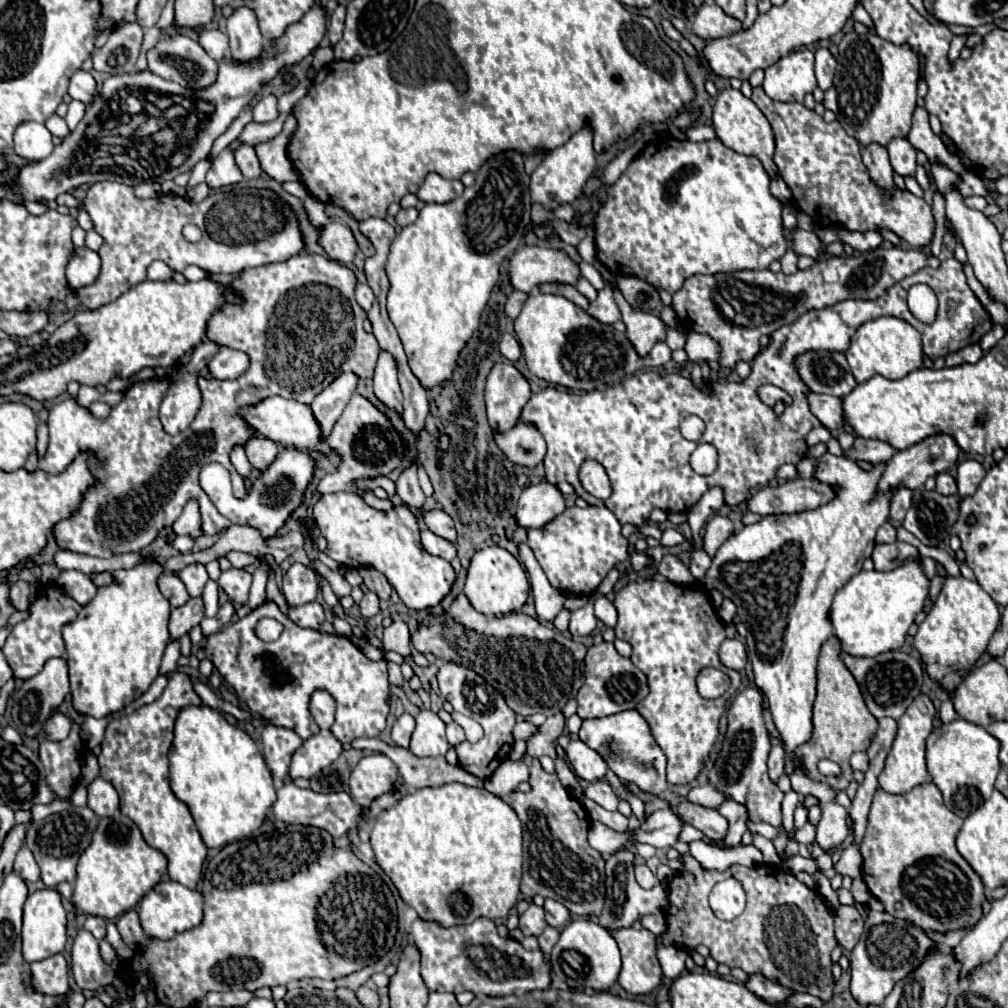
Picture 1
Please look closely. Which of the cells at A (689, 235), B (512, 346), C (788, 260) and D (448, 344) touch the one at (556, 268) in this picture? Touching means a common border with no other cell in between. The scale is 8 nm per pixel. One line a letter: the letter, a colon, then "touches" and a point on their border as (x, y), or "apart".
A: apart
B: apart
C: apart
D: touches (516, 250)

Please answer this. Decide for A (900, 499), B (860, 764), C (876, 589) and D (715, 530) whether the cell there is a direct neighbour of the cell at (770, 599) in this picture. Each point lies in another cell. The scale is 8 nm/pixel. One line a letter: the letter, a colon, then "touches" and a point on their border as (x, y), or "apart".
A: touches (889, 504)
B: apart
C: touches (832, 600)
D: touches (720, 545)

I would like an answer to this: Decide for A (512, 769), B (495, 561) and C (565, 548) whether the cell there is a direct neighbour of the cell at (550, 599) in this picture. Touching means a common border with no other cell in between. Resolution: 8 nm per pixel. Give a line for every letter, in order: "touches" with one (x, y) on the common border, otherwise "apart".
A: apart
B: touches (525, 572)
C: touches (543, 571)

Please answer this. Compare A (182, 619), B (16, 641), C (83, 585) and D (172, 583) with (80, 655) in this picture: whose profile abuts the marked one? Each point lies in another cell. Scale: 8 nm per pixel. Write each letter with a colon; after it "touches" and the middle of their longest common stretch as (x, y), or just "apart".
A: touches (168, 622)
B: touches (63, 627)
C: touches (92, 598)
D: touches (160, 590)

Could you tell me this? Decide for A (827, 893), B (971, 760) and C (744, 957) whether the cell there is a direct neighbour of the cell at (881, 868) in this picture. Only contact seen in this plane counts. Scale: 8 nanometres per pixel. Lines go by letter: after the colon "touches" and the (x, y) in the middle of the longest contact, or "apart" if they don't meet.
A: apart
B: touches (944, 802)
C: apart

